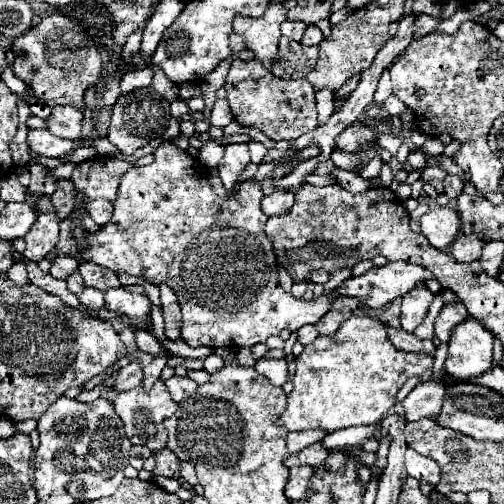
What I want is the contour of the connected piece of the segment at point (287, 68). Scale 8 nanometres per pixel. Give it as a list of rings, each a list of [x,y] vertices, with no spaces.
[[[280,38],[278,42],[278,60],[272,64],[270,72],[278,78],[306,78],[316,66],[318,46],[302,46],[290,38]]]

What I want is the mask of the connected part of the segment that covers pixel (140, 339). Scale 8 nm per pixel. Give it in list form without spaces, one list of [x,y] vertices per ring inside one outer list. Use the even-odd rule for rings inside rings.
[[[136,330],[136,332],[134,332],[134,338],[136,338],[136,344],[138,344],[138,348],[140,348],[142,352],[148,352],[148,354],[152,354],[152,356],[164,354],[164,348],[156,342],[156,338],[154,338],[150,332],[146,332],[146,330]]]

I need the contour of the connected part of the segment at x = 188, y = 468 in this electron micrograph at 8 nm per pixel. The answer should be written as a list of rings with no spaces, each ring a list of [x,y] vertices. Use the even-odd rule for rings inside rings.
[[[181,462],[179,474],[180,477],[186,480],[192,487],[198,484],[194,466],[192,466],[189,462]]]

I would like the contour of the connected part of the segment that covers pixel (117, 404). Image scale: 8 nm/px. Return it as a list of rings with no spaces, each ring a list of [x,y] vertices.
[[[158,380],[154,382],[154,386],[150,390],[142,390],[142,386],[128,390],[128,392],[120,392],[114,398],[114,410],[116,414],[122,418],[124,422],[124,430],[126,430],[126,438],[132,444],[144,444],[148,446],[152,452],[160,450],[160,446],[166,446],[166,430],[162,420],[172,416],[176,412],[178,404],[172,402],[168,390],[164,390],[164,384]]]

